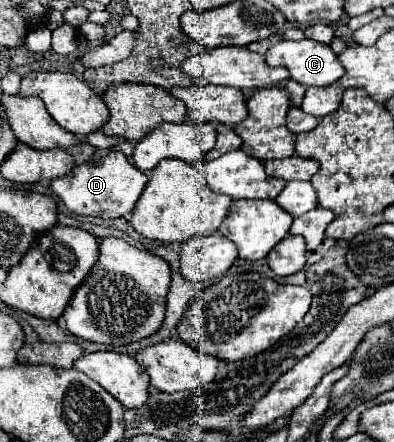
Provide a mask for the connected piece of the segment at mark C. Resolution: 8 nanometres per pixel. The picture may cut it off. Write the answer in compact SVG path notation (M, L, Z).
M307 38L299 42L281 40L273 44L265 54L265 62L269 66L285 66L291 72L291 78L305 88L329 86L345 74L345 68L327 44Z

